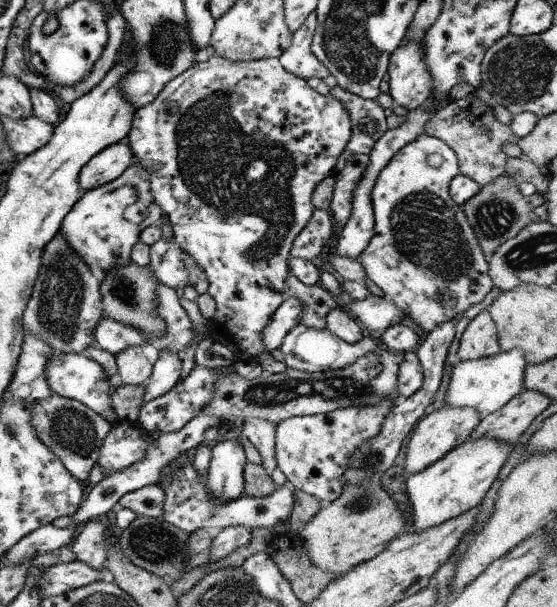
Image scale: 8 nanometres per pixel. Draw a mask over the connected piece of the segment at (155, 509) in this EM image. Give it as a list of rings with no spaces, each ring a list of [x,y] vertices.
[[[151,484],[125,494],[119,503],[138,516],[158,518],[163,516],[164,491],[159,484]]]

